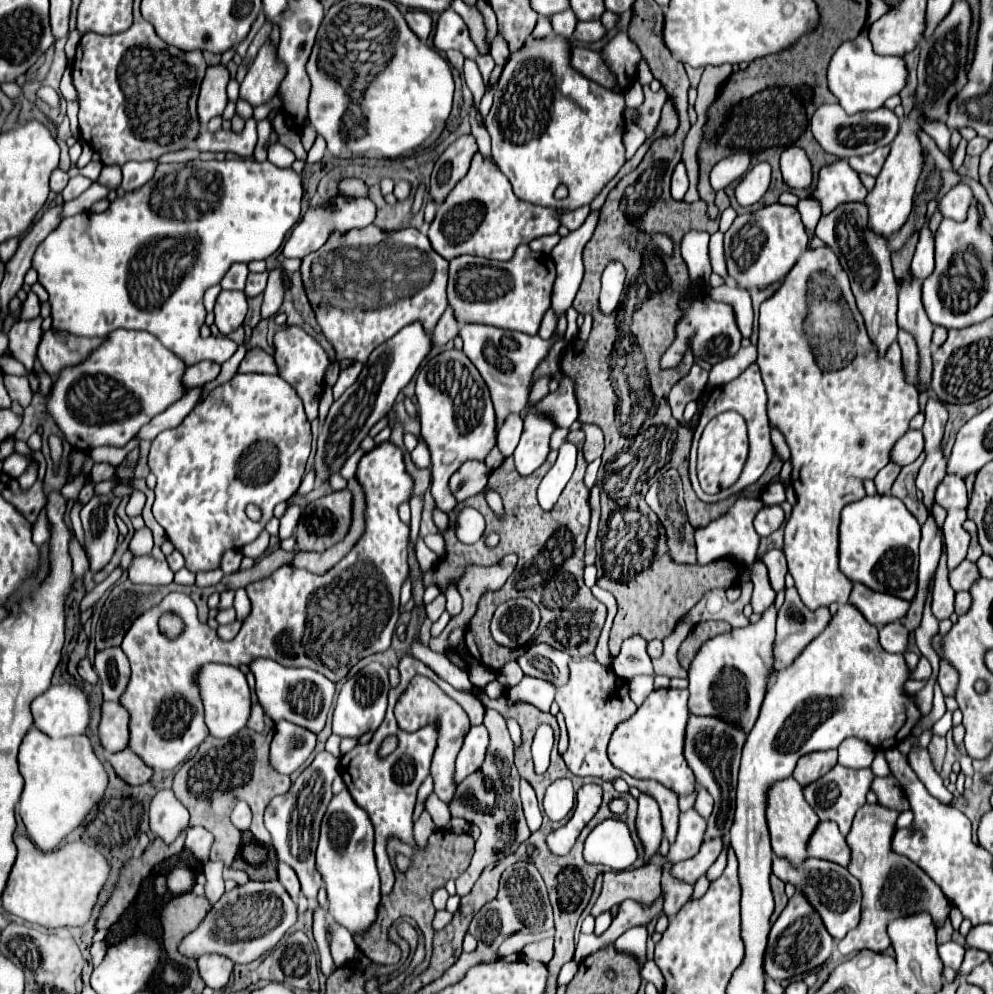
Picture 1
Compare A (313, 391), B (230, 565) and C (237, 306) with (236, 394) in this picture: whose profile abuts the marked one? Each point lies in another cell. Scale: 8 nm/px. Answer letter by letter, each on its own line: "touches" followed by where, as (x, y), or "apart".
A: touches (297, 393)
B: touches (224, 551)
C: apart

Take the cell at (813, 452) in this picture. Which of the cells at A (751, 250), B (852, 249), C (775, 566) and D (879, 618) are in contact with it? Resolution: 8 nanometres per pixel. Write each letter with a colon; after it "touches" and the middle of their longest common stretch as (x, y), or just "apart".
A: touches (795, 262)
B: touches (876, 347)
C: touches (786, 561)
D: touches (850, 592)

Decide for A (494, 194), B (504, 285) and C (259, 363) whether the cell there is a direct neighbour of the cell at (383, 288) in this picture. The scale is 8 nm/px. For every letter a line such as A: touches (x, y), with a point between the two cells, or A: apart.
A: touches (434, 249)
B: touches (447, 284)
C: apart

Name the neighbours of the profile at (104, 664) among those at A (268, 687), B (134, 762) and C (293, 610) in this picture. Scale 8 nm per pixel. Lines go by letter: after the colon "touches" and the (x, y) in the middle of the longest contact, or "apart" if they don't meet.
A: apart
B: apart
C: touches (129, 669)

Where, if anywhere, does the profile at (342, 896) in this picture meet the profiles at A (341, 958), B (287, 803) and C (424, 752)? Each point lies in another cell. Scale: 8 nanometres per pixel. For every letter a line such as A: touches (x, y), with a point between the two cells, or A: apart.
A: touches (344, 926)
B: touches (318, 839)
C: touches (373, 836)

